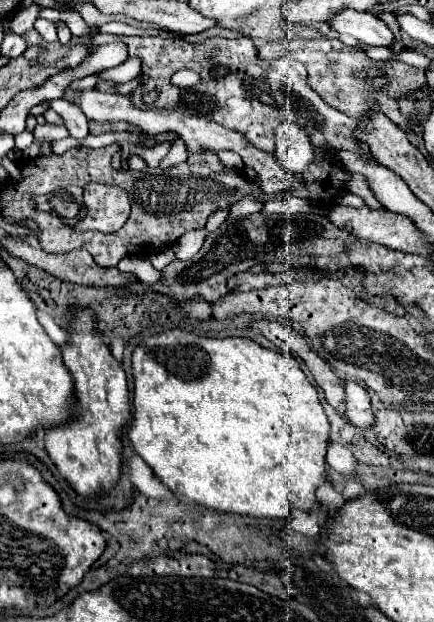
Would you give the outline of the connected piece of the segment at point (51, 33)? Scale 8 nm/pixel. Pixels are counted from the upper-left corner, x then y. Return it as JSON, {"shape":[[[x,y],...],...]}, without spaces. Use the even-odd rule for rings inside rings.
{"shape":[[[37,19],[37,21],[35,21],[35,29],[39,31],[39,35],[41,35],[45,41],[49,41],[49,43],[57,41],[57,29],[55,29],[55,25],[53,25],[51,21],[47,21],[47,19]]]}

